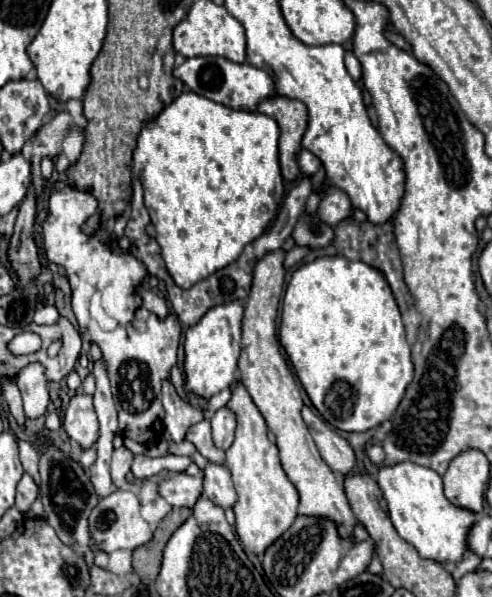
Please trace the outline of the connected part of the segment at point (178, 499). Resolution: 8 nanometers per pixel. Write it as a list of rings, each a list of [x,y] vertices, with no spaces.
[[[180,472],[180,474],[174,474],[168,480],[160,482],[158,492],[174,508],[182,508],[182,506],[192,508],[202,494],[202,478],[188,476],[186,472]]]

